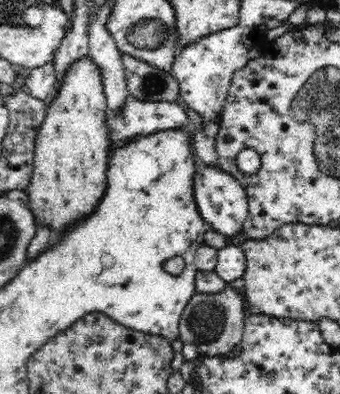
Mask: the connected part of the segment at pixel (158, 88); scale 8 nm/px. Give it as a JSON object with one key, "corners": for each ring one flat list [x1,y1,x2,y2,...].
{"corners":[[122,56,123,75,130,96,140,101,176,102,178,82,171,72,164,72,132,56]]}

